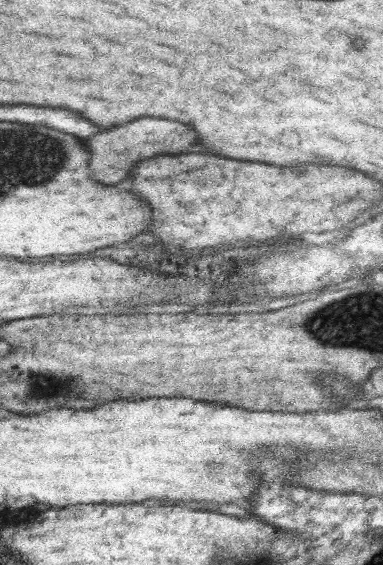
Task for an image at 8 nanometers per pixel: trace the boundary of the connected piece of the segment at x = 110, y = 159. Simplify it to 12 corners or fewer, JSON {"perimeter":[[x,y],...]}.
{"perimeter":[[143,117],[87,141],[91,177],[117,185],[147,157],[187,153],[197,133]]}

